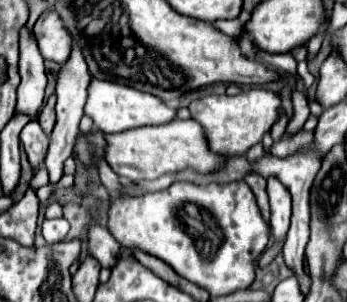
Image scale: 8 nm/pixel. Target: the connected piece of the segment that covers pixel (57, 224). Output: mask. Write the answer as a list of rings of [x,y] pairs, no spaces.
[[[54,218],[54,220],[44,220],[42,222],[42,236],[46,238],[48,244],[64,240],[68,230],[70,230],[70,224],[68,224],[66,218]]]

